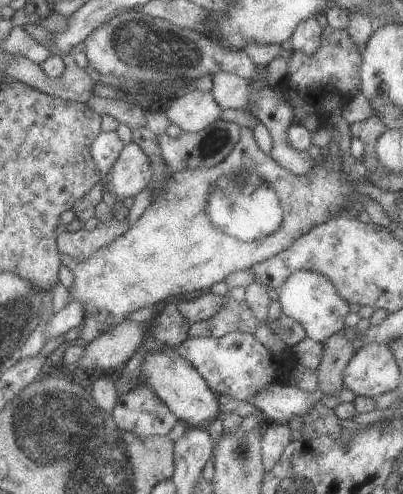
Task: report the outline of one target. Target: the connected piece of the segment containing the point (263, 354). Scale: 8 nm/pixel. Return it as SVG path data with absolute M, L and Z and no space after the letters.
M232 331L221 337L188 337L177 344L175 353L189 362L215 394L225 394L237 402L249 402L249 398L263 386L285 382L291 368L297 365L292 351L280 356L271 354L253 334Z

